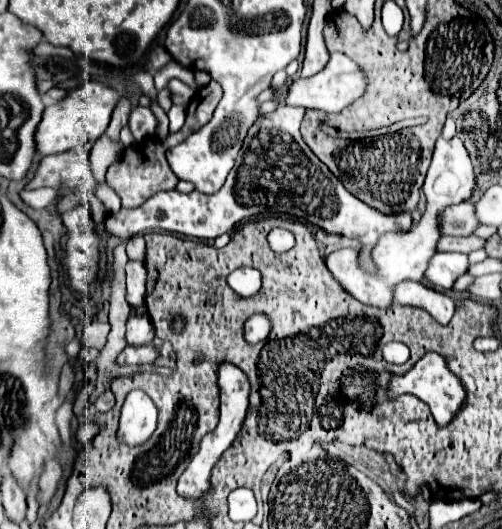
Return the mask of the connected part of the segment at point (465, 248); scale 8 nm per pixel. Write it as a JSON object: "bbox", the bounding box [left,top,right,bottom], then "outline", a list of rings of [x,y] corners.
{"bbox":[438,235,486,253],"outline":[[[468,235],[468,237],[442,237],[438,241],[438,251],[458,251],[458,253],[472,253],[476,249],[482,249],[486,245],[486,239]]]}

